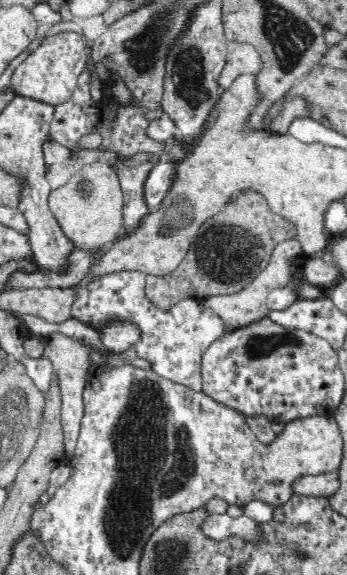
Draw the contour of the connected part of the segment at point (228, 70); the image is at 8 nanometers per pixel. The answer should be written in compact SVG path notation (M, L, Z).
M230 42L226 51L226 66L218 80L218 86L222 91L228 89L239 76L244 77L245 74L258 76L259 72L263 71L260 53L254 46L248 43Z

